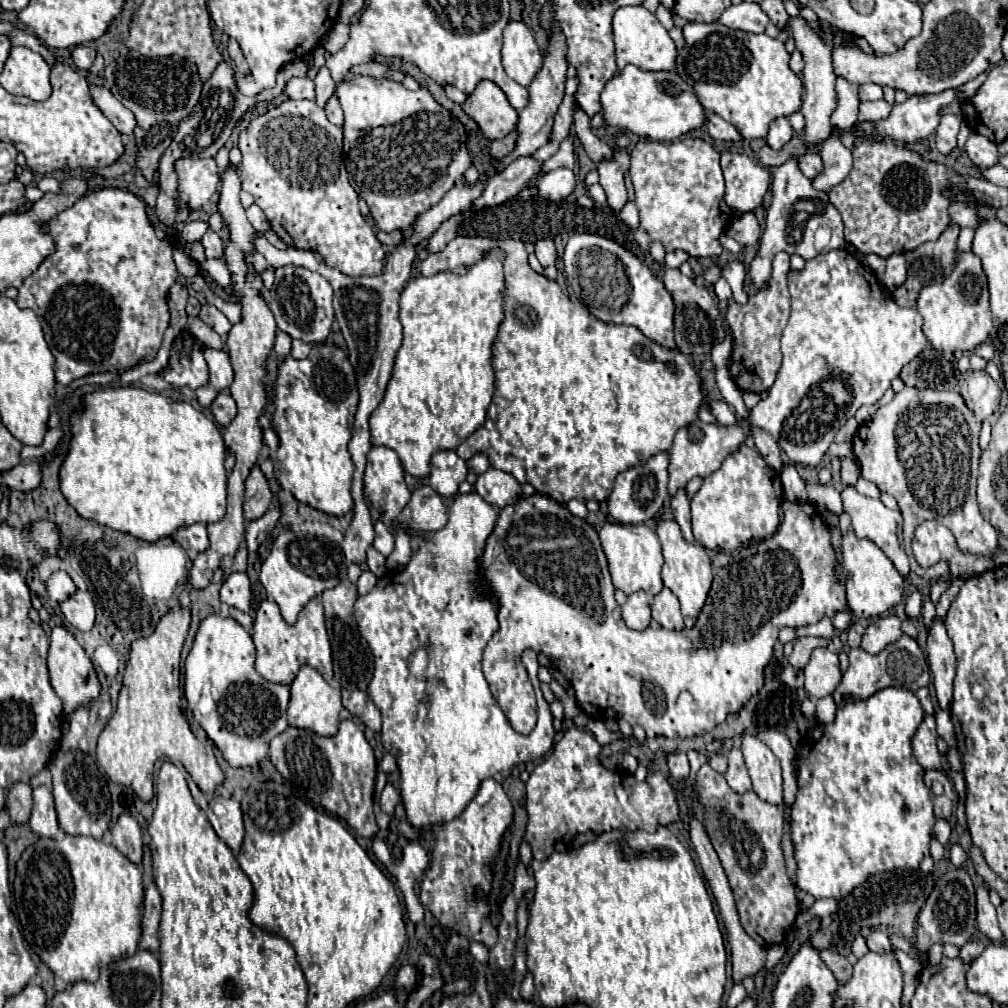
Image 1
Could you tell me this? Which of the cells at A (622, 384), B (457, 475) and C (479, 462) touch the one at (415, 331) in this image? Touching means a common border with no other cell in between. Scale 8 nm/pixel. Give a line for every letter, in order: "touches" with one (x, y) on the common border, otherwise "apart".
A: touches (499, 325)
B: touches (431, 457)
C: apart

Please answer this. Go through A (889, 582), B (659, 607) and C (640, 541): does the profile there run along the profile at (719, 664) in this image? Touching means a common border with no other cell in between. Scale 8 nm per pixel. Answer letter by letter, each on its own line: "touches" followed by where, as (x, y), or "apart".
A: touches (844, 583)
B: touches (671, 630)
C: touches (606, 559)

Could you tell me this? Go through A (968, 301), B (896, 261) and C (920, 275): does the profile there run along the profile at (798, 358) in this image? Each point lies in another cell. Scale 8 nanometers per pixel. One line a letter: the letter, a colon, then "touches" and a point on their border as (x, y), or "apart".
A: touches (922, 327)
B: touches (884, 286)
C: touches (898, 304)

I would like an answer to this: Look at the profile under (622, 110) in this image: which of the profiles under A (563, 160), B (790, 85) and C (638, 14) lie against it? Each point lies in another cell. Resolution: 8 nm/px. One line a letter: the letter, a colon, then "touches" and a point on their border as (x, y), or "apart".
A: apart
B: touches (693, 90)
C: touches (645, 70)

